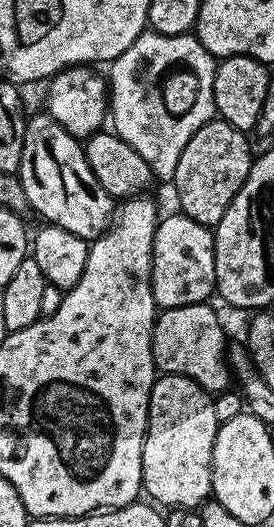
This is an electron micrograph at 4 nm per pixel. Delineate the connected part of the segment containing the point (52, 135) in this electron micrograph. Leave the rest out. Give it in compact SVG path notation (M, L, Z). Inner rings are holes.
M41 112L25 123L25 147L19 171L28 209L34 210L50 226L67 228L75 236L92 240L110 229L115 218L115 200L95 180L87 164L85 147L77 135L67 132L48 112Z

